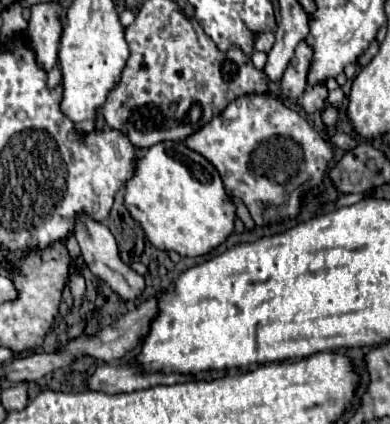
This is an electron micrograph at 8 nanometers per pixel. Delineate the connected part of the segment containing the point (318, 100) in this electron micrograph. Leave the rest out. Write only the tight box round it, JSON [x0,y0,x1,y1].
[301,82,327,112]

